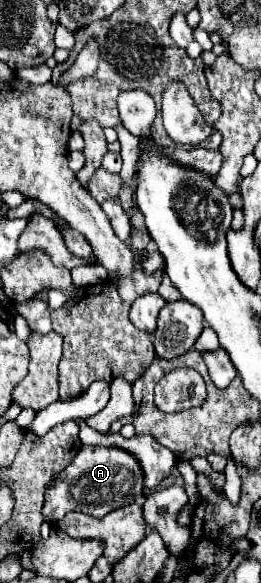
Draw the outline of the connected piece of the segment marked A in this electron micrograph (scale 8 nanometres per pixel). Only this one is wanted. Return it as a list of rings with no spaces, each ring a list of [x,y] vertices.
[[[82,445],[74,461],[58,477],[60,481],[46,491],[44,519],[48,523],[60,521],[70,511],[102,517],[114,509],[126,507],[144,495],[144,471],[138,459],[120,447]]]

